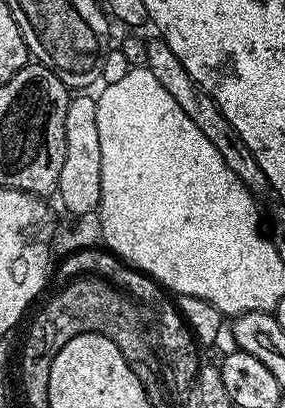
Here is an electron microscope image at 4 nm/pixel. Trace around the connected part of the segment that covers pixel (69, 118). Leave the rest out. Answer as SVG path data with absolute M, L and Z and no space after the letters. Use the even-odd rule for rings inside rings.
M76 93L69 98L66 109L66 161L58 173L56 191L67 214L77 217L95 212L102 197L102 145L98 141L98 113L95 98Z

